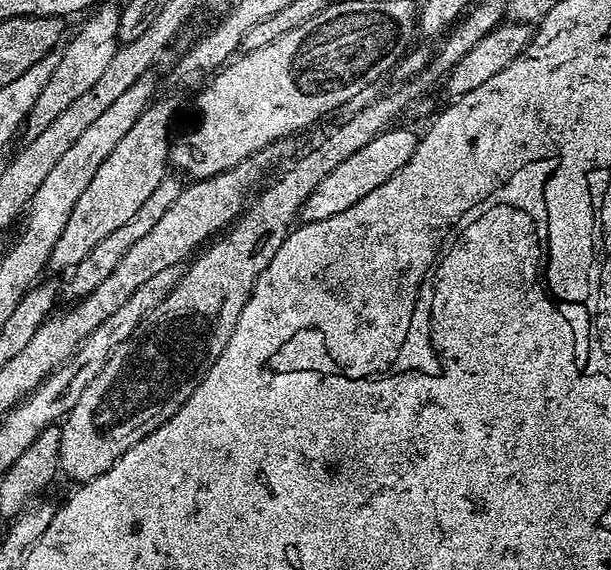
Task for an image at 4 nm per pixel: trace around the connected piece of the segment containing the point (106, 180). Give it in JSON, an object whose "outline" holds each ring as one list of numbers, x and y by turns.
{"outline":[[161,99,151,102,144,113,136,117,136,125,132,125,132,129,120,137,120,145,108,153,108,161,96,169,96,177,92,177,88,189,80,193,80,201,76,201,72,217,68,217,68,225,64,225,60,241,56,241,56,249,52,249,49,266,51,272,65,272,84,261,84,257,96,249,99,241,104,241,108,233,113,233,119,225,124,225,124,221,129,221,136,209,148,201,149,195,156,190,156,185,167,178,166,163,168,167,172,159,170,126,174,123,174,103,170,99]]}

